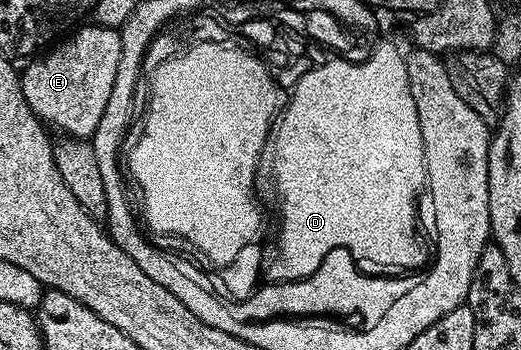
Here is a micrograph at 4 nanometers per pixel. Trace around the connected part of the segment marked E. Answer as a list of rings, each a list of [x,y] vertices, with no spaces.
[[[80,27],[65,37],[70,39],[62,38],[37,57],[42,59],[34,58],[34,63],[26,71],[22,70],[19,78],[27,105],[31,105],[42,123],[54,132],[61,131],[57,133],[62,136],[89,141],[95,133],[95,125],[99,125],[99,117],[103,117],[108,99],[111,98],[111,88],[115,86],[121,32],[116,27]]]

